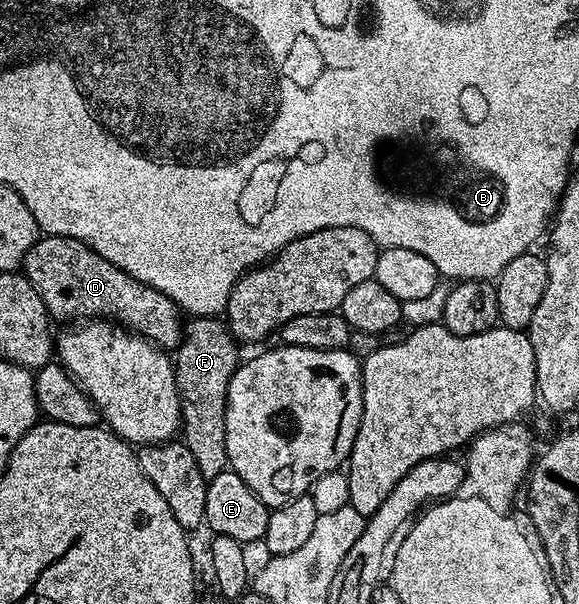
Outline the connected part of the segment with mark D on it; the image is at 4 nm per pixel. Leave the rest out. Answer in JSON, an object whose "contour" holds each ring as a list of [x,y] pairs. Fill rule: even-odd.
{"contour":[[[54,234],[38,237],[37,243],[29,249],[25,257],[23,273],[35,288],[35,292],[39,292],[50,319],[57,321],[58,318],[59,321],[65,322],[61,324],[73,324],[78,320],[101,320],[108,316],[124,329],[141,335],[142,338],[146,338],[154,346],[159,346],[166,352],[176,351],[181,345],[183,314],[179,307],[167,296],[163,296],[163,292],[150,286],[144,286],[127,272],[115,268],[115,264],[103,260],[99,252],[95,252],[79,240]]]}

